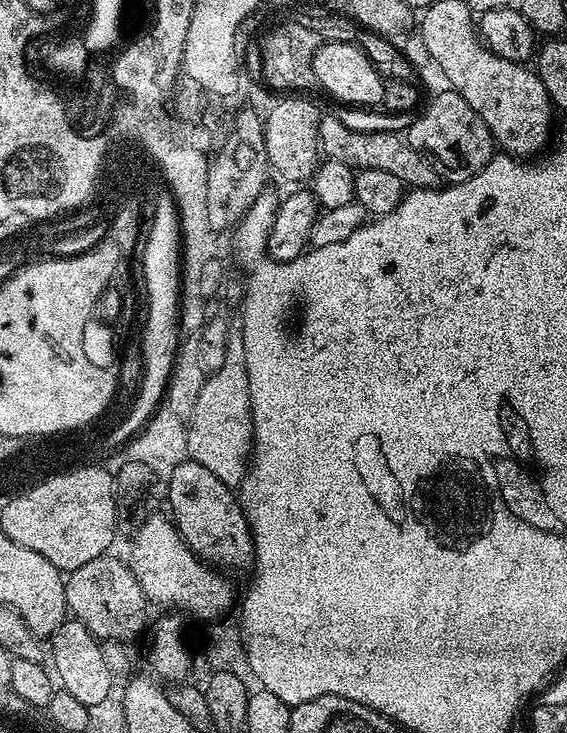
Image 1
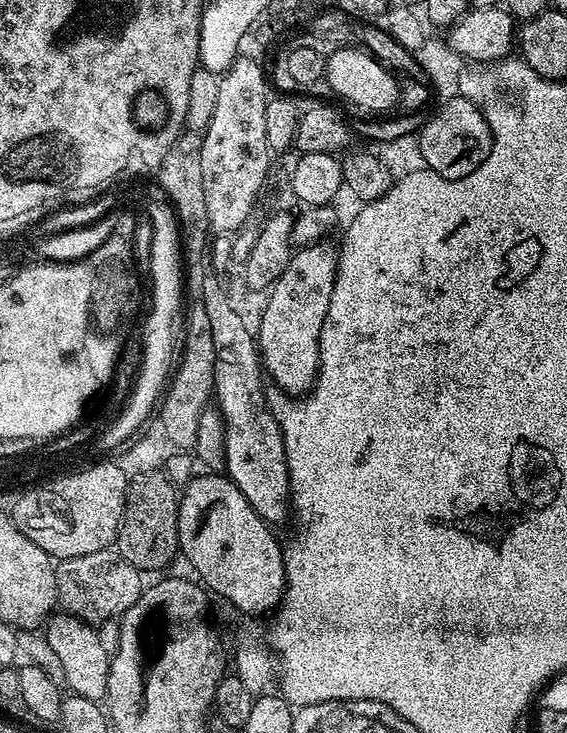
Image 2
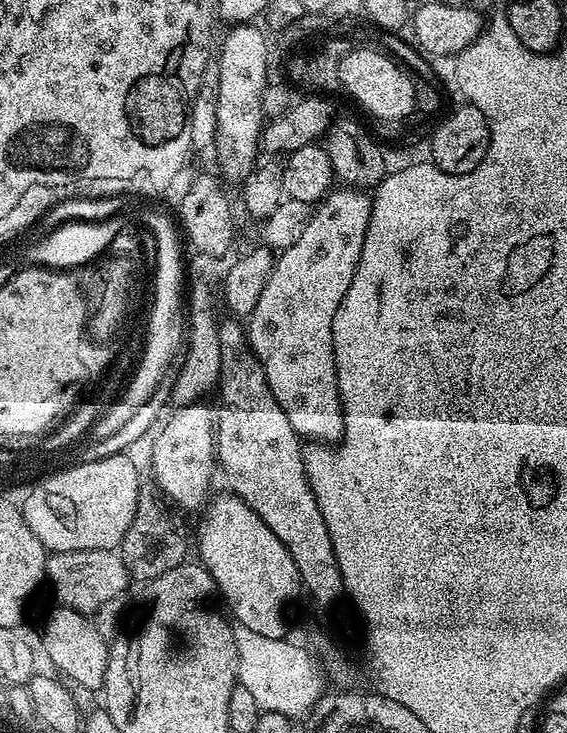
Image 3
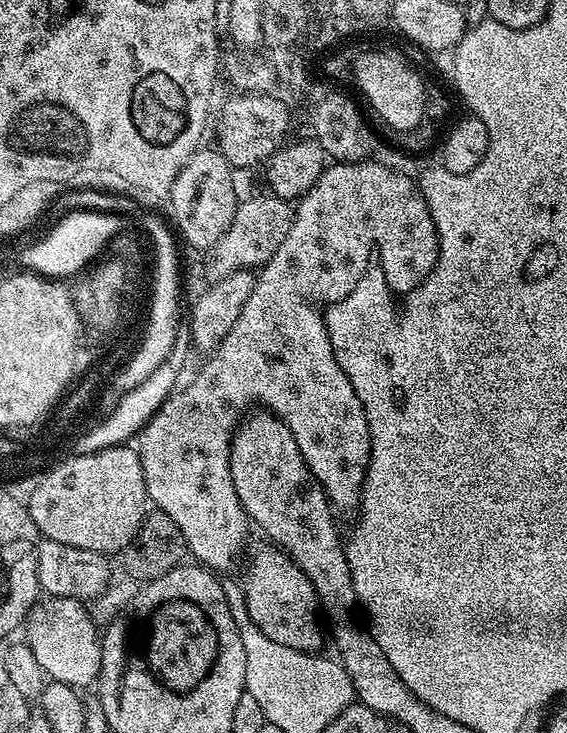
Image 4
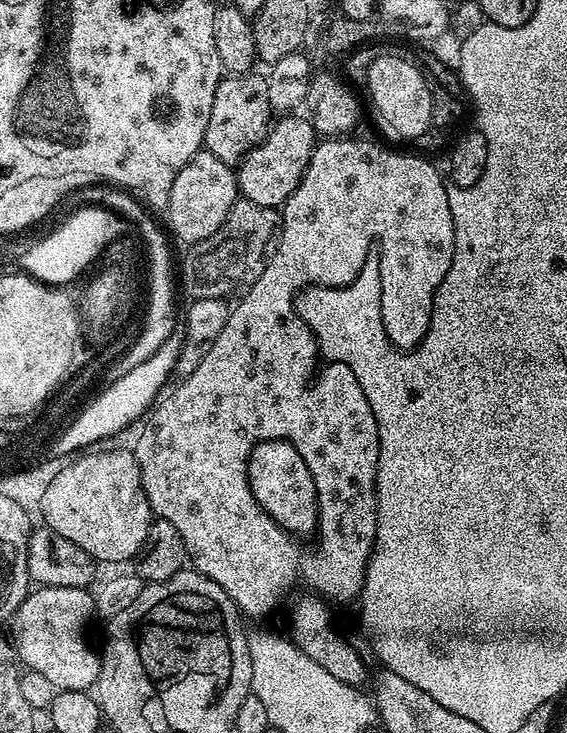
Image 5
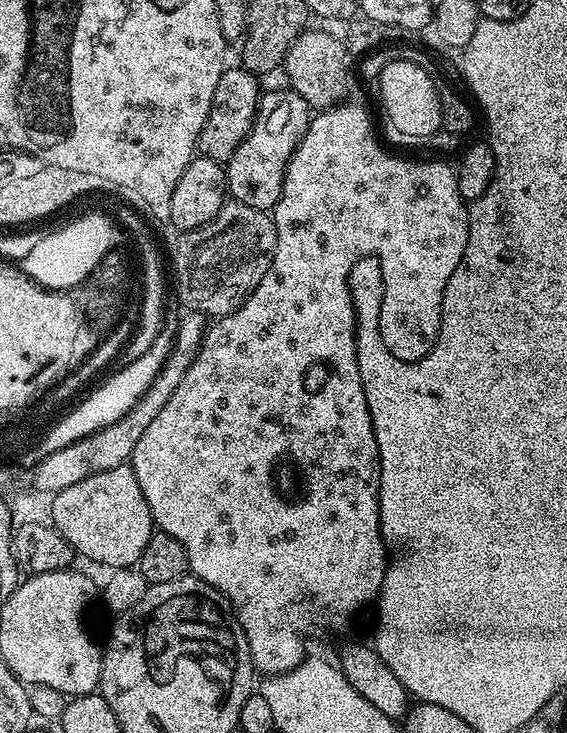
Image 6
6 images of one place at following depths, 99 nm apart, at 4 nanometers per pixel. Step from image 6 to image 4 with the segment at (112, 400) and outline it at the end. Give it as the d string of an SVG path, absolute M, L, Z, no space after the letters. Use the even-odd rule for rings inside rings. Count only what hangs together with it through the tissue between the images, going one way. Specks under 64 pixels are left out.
M181 313L178 324L178 330L175 332L174 345L171 347L170 354L166 356L166 360L158 366L154 373L146 378L145 382L140 382L138 386L133 388L124 395L118 402L118 406L110 413L107 413L104 423L101 427L95 428L90 432L85 432L72 444L71 451L73 453L99 452L105 448L119 447L128 440L139 435L140 430L148 424L150 418L153 417L160 408L164 400L171 396L172 392L179 385L179 378L184 370L188 354L192 352L192 324L191 315L189 313Z

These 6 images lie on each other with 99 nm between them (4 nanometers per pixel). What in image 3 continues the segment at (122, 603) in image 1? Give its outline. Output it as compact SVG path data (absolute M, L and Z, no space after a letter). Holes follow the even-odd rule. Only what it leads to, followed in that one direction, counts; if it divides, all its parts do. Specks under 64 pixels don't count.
M111 548L102 550L70 550L54 552L48 558L47 587L52 587L56 604L85 614L94 614L98 606L123 595L128 589L128 568L119 553Z

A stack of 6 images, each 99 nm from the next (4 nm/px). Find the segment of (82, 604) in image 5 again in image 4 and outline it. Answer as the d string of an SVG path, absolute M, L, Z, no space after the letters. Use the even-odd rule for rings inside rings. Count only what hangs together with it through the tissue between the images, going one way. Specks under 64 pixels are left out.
M57 596L41 599L29 612L23 632L23 639L30 650L34 650L34 658L38 658L38 666L42 666L48 680L70 684L77 690L83 689L83 684L97 683L101 637L87 607L81 601Z

